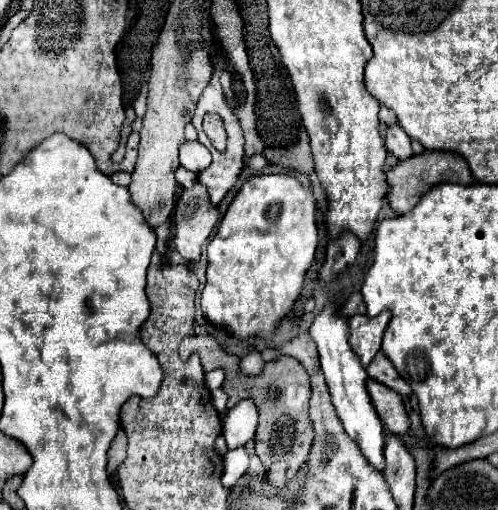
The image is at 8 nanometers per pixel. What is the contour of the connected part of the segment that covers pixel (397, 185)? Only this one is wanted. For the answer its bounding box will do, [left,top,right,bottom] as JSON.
[386,150,474,214]

